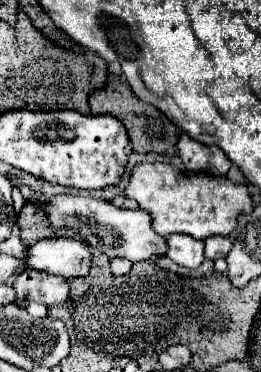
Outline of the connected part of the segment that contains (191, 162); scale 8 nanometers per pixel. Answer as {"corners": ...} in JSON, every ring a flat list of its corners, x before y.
{"corners":[[183,133,177,141,177,151,185,163,185,167,193,173,197,171,207,171,213,175,227,175,231,161,219,147,209,147,203,145,195,139,191,139,187,133]]}

